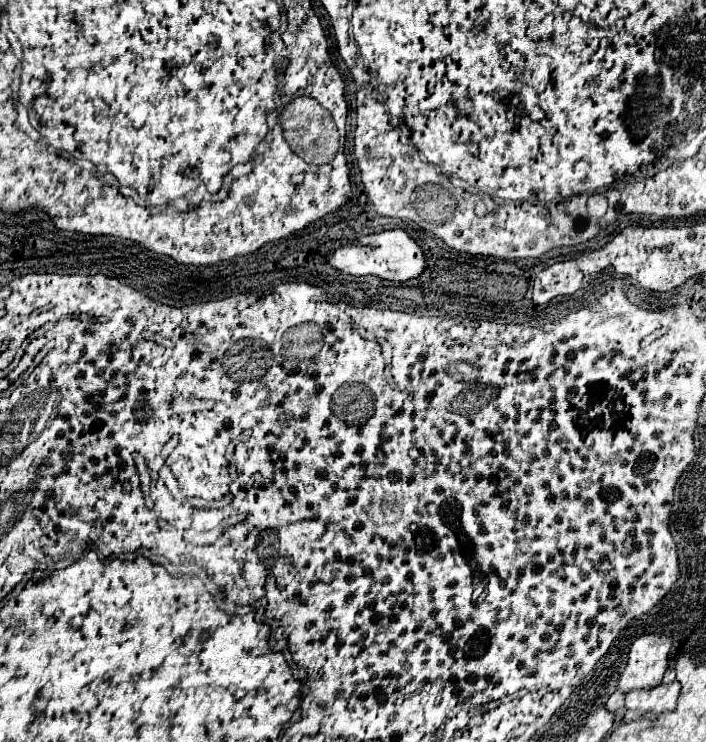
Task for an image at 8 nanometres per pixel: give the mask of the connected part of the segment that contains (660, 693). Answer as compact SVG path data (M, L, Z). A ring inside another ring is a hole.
M674 681L670 685L656 685L652 689L636 689L626 693L626 709L636 709L640 713L654 711L670 711L676 707L676 699L680 693L680 683Z

